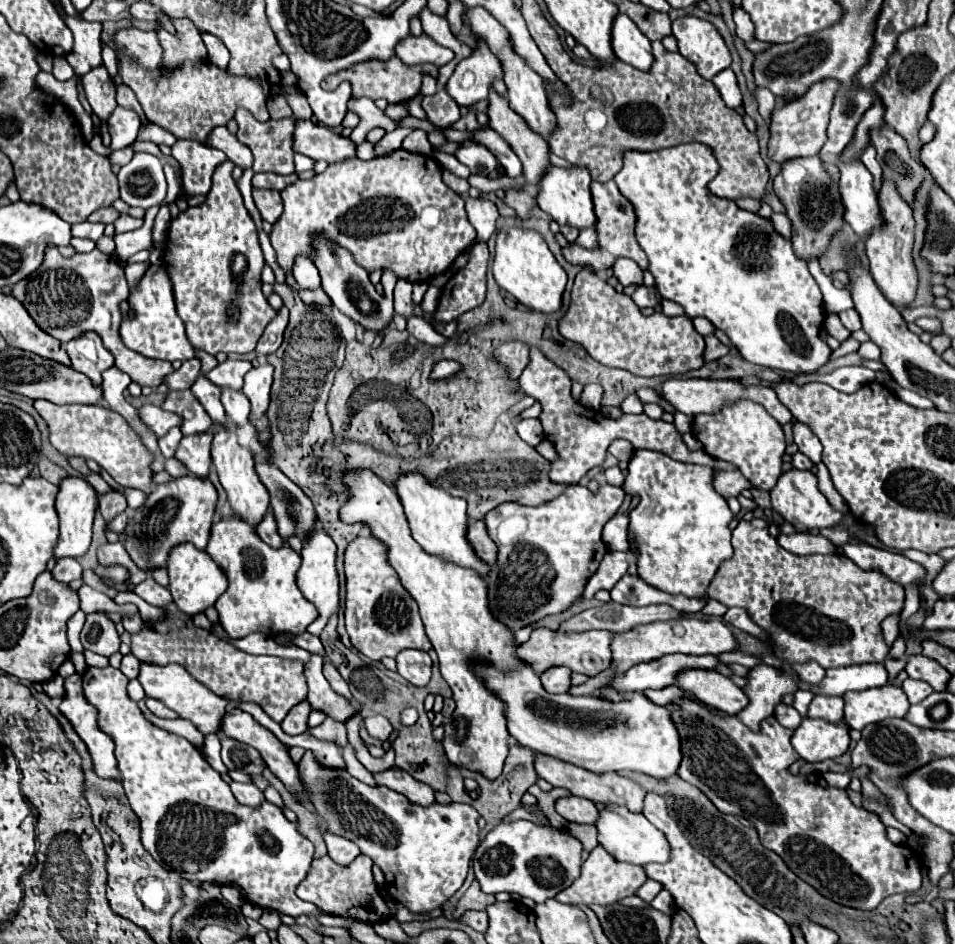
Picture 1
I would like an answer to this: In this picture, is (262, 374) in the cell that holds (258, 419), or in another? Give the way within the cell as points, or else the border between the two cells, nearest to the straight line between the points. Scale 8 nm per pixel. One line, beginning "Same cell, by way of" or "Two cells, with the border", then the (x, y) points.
Same cell, by way of (254, 390)

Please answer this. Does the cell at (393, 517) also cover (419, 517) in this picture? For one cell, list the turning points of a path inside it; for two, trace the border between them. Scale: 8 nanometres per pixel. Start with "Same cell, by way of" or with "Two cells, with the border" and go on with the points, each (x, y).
Two cells, with the border (395, 489), (398, 492), (399, 500), (402, 502), (412, 537), (426, 553), (433, 555)

